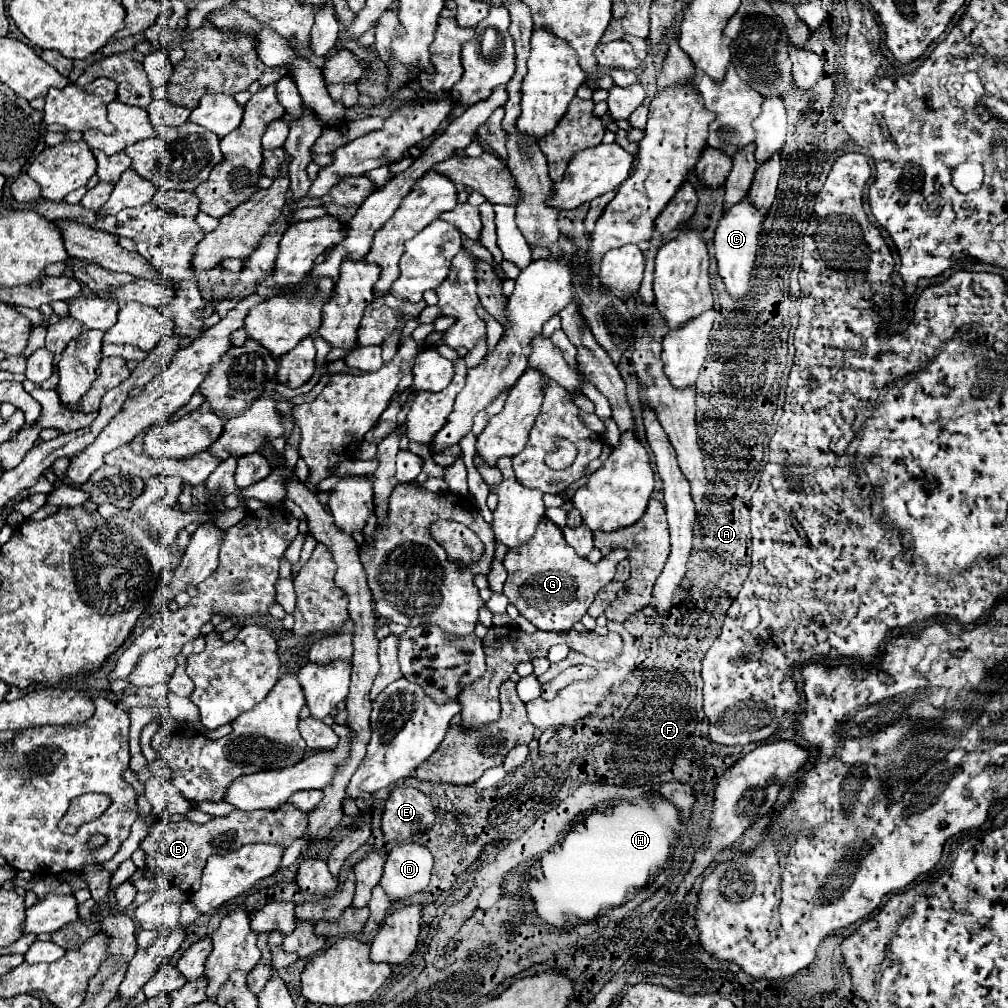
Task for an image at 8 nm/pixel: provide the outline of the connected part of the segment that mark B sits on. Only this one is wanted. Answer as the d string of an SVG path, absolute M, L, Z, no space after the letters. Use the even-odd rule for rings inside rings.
M282 804L276 810L256 810L256 812L240 812L234 810L228 816L216 816L206 824L192 822L170 822L156 820L150 834L144 838L140 848L146 852L146 866L156 870L156 876L166 878L170 884L178 886L182 892L192 894L200 888L200 878L206 860L212 854L228 854L240 850L250 842L280 842L284 846L292 844L296 838L304 834L308 826L306 812L292 808L292 804Z

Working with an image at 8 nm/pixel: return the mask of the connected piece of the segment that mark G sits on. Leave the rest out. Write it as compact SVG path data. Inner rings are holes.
M544 518L526 544L506 552L502 560L508 570L504 594L538 630L570 630L586 614L596 592L612 580L616 564L624 558L628 558L628 552L624 548L614 548L610 554L602 556L598 564L592 564L572 552L562 530L550 518Z

